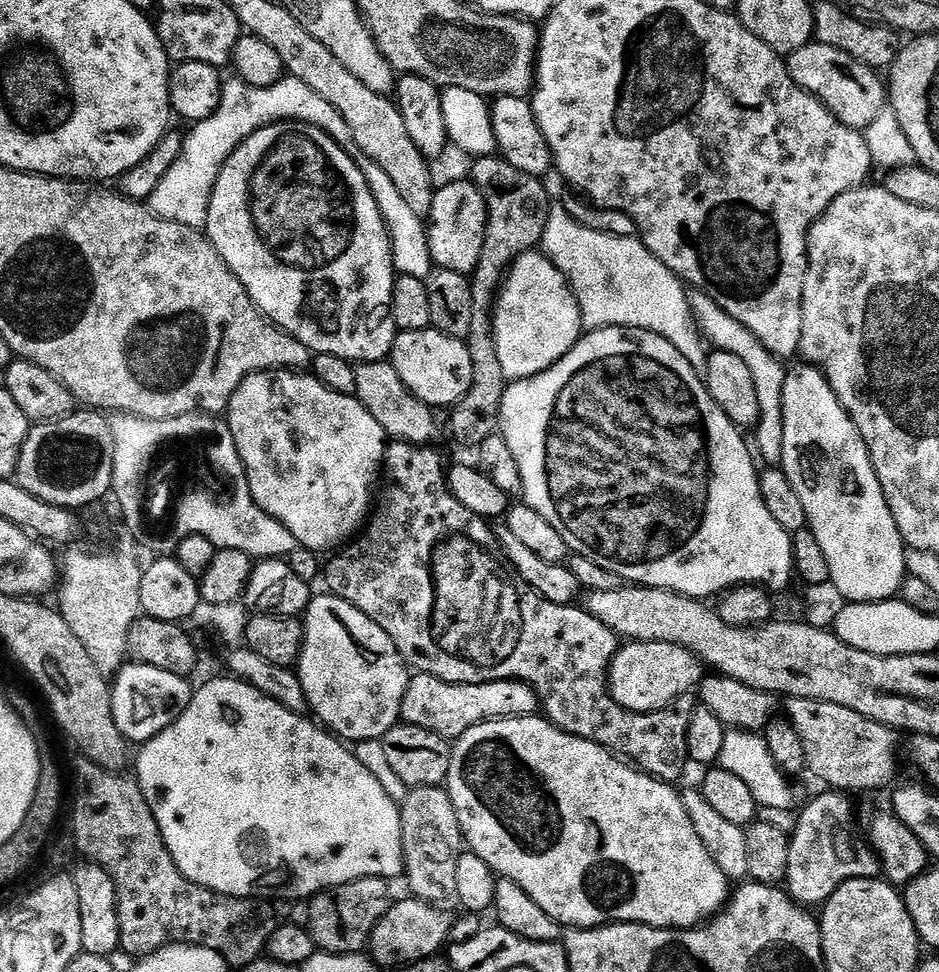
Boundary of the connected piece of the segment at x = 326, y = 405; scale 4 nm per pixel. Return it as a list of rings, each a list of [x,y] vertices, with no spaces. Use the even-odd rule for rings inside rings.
[[[300,370],[256,372],[238,386],[228,404],[226,419],[227,435],[234,438],[234,446],[248,472],[254,502],[282,522],[294,534],[299,547],[324,554],[327,548],[336,550],[347,545],[365,527],[374,504],[372,483],[382,476],[386,437],[374,414],[355,396],[338,394],[315,375]]]

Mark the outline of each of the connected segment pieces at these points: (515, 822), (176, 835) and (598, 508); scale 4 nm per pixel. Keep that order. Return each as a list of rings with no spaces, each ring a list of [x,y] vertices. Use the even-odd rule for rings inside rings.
[[[540,714],[513,720],[487,720],[485,724],[466,730],[466,734],[452,744],[450,774],[446,781],[446,791],[454,802],[460,830],[470,851],[489,864],[497,877],[513,880],[522,886],[522,890],[526,890],[526,894],[530,894],[550,918],[568,928],[599,928],[613,922],[645,924],[651,928],[694,928],[715,917],[727,905],[730,899],[728,876],[718,870],[718,862],[714,862],[710,850],[702,846],[702,838],[698,838],[698,830],[694,830],[694,822],[690,822],[690,814],[686,814],[683,795],[676,790],[673,785],[656,780],[621,757],[613,756],[602,746],[555,728]]]
[[[227,678],[228,680],[212,680],[209,684],[204,684],[201,688],[197,687],[192,694],[192,700],[186,706],[185,712],[174,721],[168,728],[162,730],[152,740],[148,740],[142,744],[139,749],[140,757],[135,757],[134,768],[136,764],[136,772],[134,771],[134,779],[140,784],[142,794],[146,798],[146,802],[150,806],[150,810],[154,814],[154,818],[158,822],[158,826],[162,830],[162,838],[166,842],[166,846],[170,850],[170,854],[174,858],[174,862],[178,866],[178,870],[182,870],[182,874],[186,874],[188,880],[192,880],[195,884],[206,886],[215,892],[221,892],[227,896],[251,896],[253,898],[273,898],[272,896],[281,896],[284,900],[304,900],[307,901],[313,896],[317,896],[320,892],[325,892],[327,888],[337,888],[343,884],[349,884],[355,880],[361,880],[367,876],[378,876],[381,878],[398,878],[404,876],[404,835],[402,834],[402,822],[400,821],[400,810],[398,805],[390,798],[390,794],[386,794],[386,790],[382,790],[382,782],[378,782],[378,778],[374,778],[374,774],[370,774],[370,770],[366,770],[366,766],[362,766],[362,762],[358,762],[355,751],[347,743],[341,742],[333,733],[325,730],[319,723],[313,722],[307,715],[299,712],[292,712],[284,704],[274,702],[274,698],[270,698],[266,694],[262,694],[254,686],[250,686],[244,680],[235,678]]]
[[[598,328],[581,335],[580,341],[557,364],[550,366],[542,374],[531,376],[529,380],[513,380],[509,383],[508,389],[504,392],[504,405],[500,411],[498,432],[499,435],[506,438],[506,446],[510,446],[510,451],[513,452],[514,459],[518,462],[518,470],[522,470],[523,503],[532,507],[538,514],[542,514],[542,517],[546,518],[550,526],[558,530],[563,541],[566,542],[569,553],[576,553],[582,555],[583,558],[588,558],[597,563],[598,566],[602,566],[603,570],[608,570],[613,572],[614,575],[620,576],[629,585],[643,586],[645,588],[665,588],[683,596],[691,596],[693,600],[704,602],[709,599],[707,596],[716,598],[727,592],[729,588],[738,588],[744,584],[763,586],[776,593],[782,591],[788,583],[794,580],[794,574],[788,570],[788,550],[792,547],[792,536],[786,530],[782,530],[782,526],[778,526],[778,522],[774,522],[770,510],[766,510],[766,502],[762,502],[758,467],[756,468],[757,461],[754,459],[754,452],[750,447],[749,441],[747,444],[740,437],[743,436],[741,429],[732,424],[730,418],[726,418],[726,414],[718,406],[718,402],[714,402],[714,398],[710,398],[708,387],[704,384],[703,379],[694,374],[694,366],[690,366],[688,359],[682,354],[678,354],[678,350],[674,350],[674,346],[670,346],[670,342],[666,342],[666,338],[641,328]]]

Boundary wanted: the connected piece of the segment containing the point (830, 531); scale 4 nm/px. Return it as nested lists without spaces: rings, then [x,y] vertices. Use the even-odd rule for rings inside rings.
[[[803,366],[804,368],[796,368],[787,373],[784,377],[784,385],[782,386],[782,467],[786,475],[790,478],[794,490],[798,490],[798,498],[802,498],[802,506],[806,510],[806,518],[808,519],[808,527],[811,528],[818,543],[822,546],[822,551],[826,554],[826,560],[829,563],[831,582],[844,595],[845,601],[854,604],[874,604],[878,600],[893,599],[899,593],[900,583],[906,575],[905,555],[906,545],[904,539],[900,536],[898,526],[894,522],[894,514],[890,514],[890,506],[886,494],[880,485],[878,474],[872,465],[872,459],[868,453],[866,442],[862,438],[862,434],[858,430],[858,426],[854,426],[854,422],[850,418],[850,414],[838,402],[838,398],[834,394],[834,390],[830,386],[830,382],[824,376],[823,372],[815,366]]]

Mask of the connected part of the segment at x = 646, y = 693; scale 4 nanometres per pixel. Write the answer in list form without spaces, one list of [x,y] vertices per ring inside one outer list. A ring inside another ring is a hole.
[[[629,641],[616,651],[608,673],[609,692],[623,709],[652,713],[671,707],[678,697],[699,687],[704,666],[692,652],[674,643]]]

